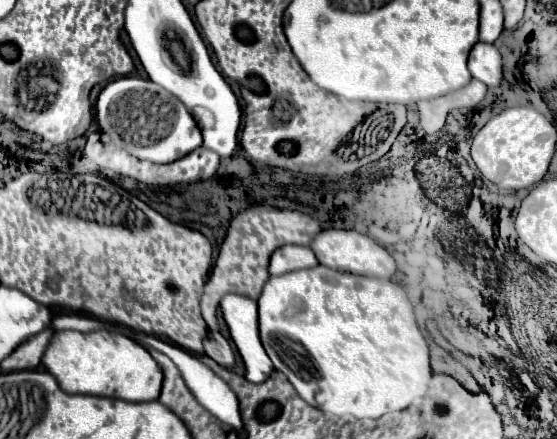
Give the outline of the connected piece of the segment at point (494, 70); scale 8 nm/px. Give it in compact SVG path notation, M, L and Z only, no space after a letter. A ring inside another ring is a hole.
M476 43L470 51L468 69L474 79L488 87L498 87L502 83L502 57L494 45Z

